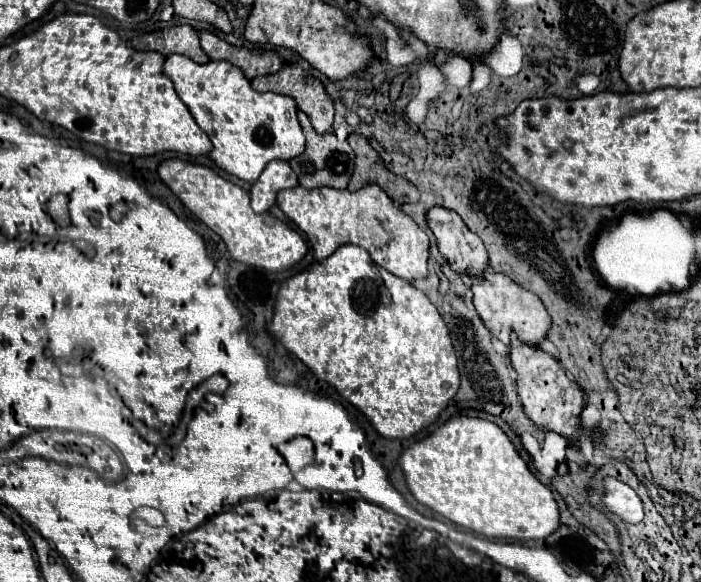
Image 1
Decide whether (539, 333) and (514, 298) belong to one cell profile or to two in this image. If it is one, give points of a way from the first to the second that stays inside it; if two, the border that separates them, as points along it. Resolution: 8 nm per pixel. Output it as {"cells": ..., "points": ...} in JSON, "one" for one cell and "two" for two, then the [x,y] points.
{"cells":"one","points":[[525,314]]}

